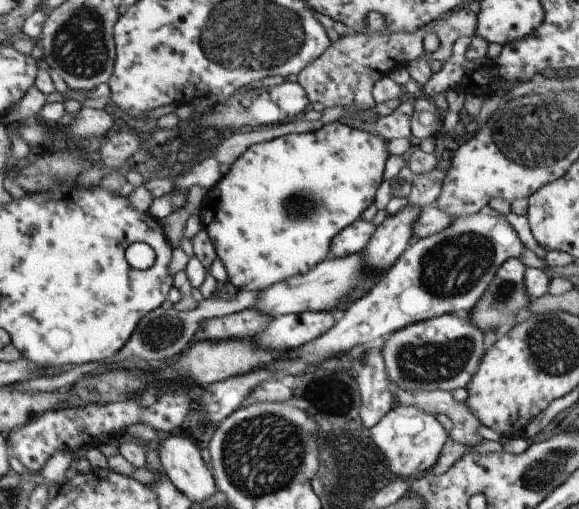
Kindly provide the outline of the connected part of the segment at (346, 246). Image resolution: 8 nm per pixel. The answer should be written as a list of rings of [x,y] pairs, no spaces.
[[[355,221],[333,239],[330,256],[335,254],[337,258],[345,258],[361,253],[376,236],[376,230],[377,226],[374,226],[372,221]]]

